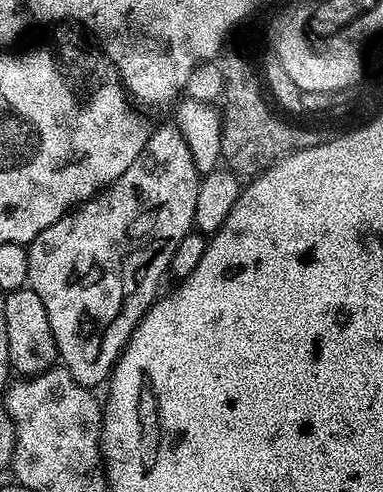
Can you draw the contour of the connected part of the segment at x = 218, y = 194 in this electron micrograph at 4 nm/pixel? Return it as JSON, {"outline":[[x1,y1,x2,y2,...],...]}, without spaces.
{"outline":[[168,122,168,124,161,125,156,132,154,129,148,135,147,145,143,148,142,154,136,158,133,166,129,166,129,170,125,170,125,174,121,174,121,178,113,181,98,196,88,200,85,204,78,205,74,210,68,212,67,215,62,216,60,220,53,222,53,226,41,230,41,234,37,234,37,238,33,238,31,243,26,245,27,253,29,254,28,285,34,290,35,296,41,298,43,312,49,314,49,326,53,330,53,343,55,343,59,351,59,360,62,367,67,369,67,373,82,388,94,389,96,387,95,384,101,383,100,385,102,385,110,377,112,368,114,368,119,360,119,355,123,352,124,344,131,337,131,332,139,325,139,319,146,314,147,309,155,303,157,293,160,291,160,289,158,290,159,283,162,282,163,275,165,277,168,275,171,259,173,258,173,250,177,250,177,246,181,246,181,238,185,238,188,232,192,231,193,225,204,234,214,234,225,222,225,218,229,218,229,210,233,210,240,191,240,177,230,170,209,172,201,179,201,173,195,168,193,154,189,154,189,146,185,142,181,130,174,123]]}

